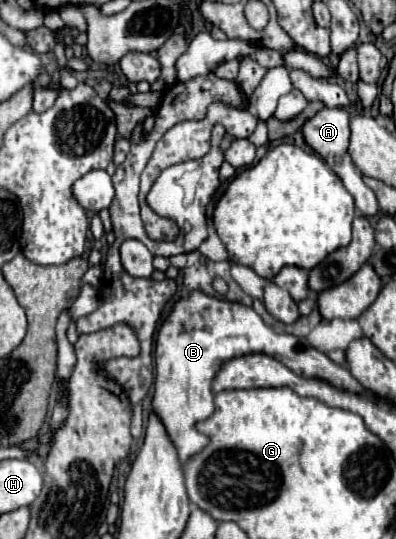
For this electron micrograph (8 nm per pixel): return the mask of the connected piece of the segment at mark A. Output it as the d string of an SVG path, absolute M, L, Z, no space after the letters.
M323 108L319 110L313 118L309 118L301 132L303 132L303 138L305 142L319 154L323 156L323 160L327 160L327 164L331 166L331 170L343 180L345 188L351 192L353 200L355 200L355 206L359 208L359 212L363 216L375 216L377 210L379 210L379 204L377 204L377 198L373 194L371 188L365 186L363 178L361 178L361 172L355 168L355 164L351 162L351 156L347 152L347 146L349 146L349 112L345 108Z

